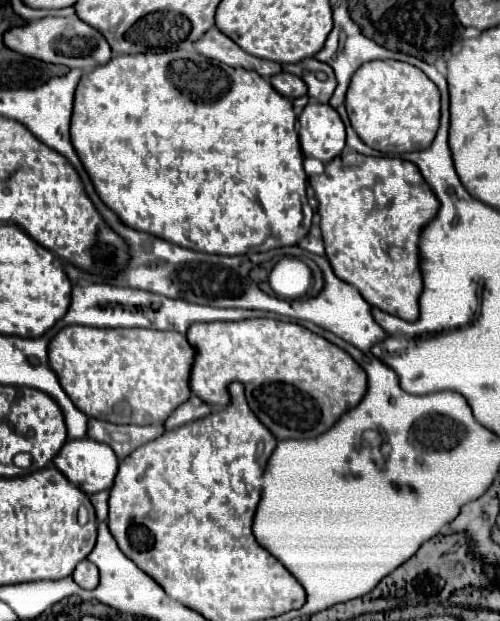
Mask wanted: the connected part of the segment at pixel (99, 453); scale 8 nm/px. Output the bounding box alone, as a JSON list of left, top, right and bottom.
[53,439,119,491]

